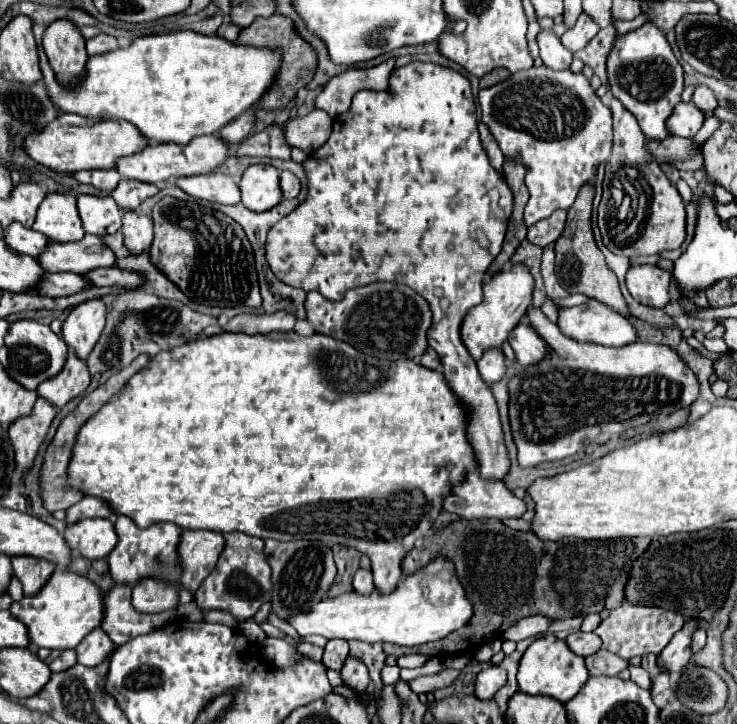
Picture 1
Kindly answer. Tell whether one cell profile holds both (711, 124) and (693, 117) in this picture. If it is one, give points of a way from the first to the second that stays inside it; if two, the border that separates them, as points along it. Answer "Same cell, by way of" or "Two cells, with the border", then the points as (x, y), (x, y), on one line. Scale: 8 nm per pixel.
Two cells, with the border (693, 139), (693, 136), (695, 136), (695, 134), (697, 134), (697, 132), (701, 129), (701, 126), (703, 126), (706, 115)

